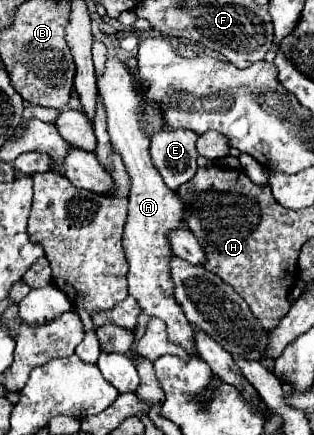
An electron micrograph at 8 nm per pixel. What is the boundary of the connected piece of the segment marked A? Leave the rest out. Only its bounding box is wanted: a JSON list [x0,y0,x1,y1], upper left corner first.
[98,50,196,356]

